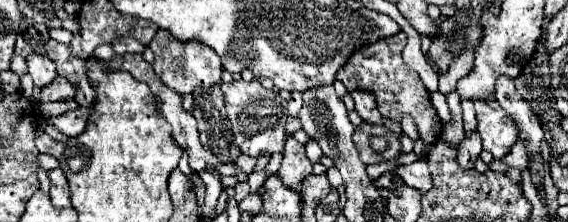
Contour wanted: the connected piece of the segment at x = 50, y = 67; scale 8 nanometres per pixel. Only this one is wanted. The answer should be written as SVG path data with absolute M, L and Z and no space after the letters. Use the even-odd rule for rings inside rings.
M30 54L26 58L26 64L28 64L28 72L38 88L50 84L56 78L56 64L52 60L48 60L48 56L44 56L44 54Z

